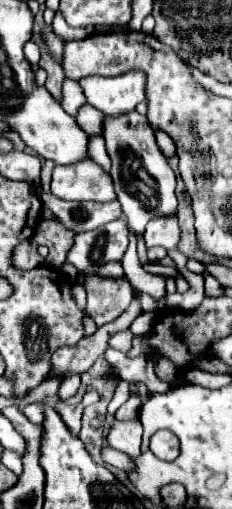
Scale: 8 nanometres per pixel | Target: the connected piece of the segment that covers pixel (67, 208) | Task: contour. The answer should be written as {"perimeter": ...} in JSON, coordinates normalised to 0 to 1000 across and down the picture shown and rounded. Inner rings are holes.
{"perimeter":[[[168,377],[168,393],[185,397],[194,409],[211,409],[228,417],[228,424],[297,452],[315,452],[323,460],[401,452],[418,444],[444,444],[478,432],[522,428],[522,405],[513,397],[461,397],[461,401],[427,401],[427,397],[289,397],[263,393],[211,377]]]}

